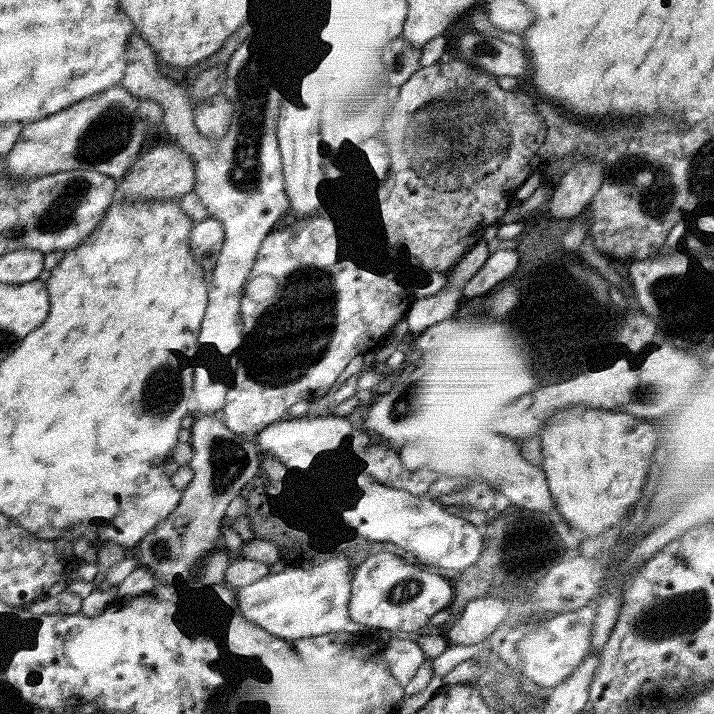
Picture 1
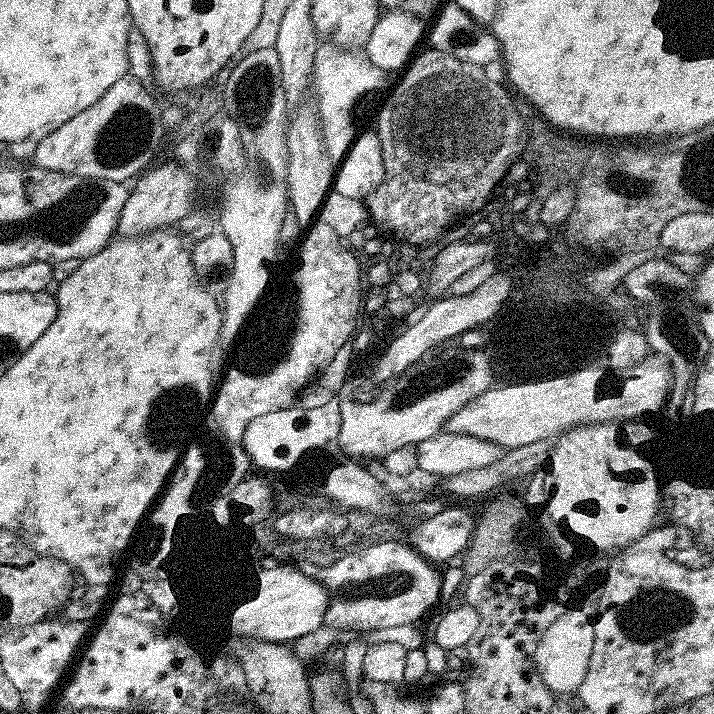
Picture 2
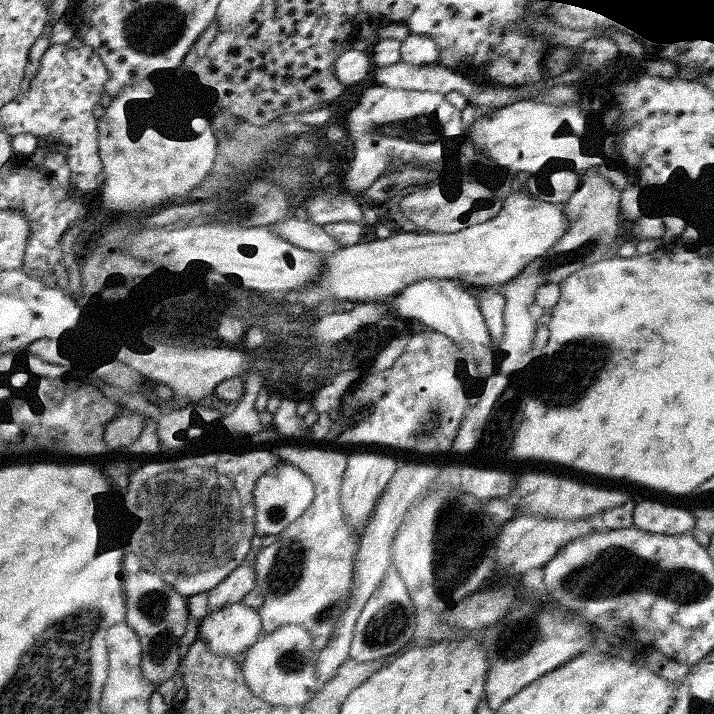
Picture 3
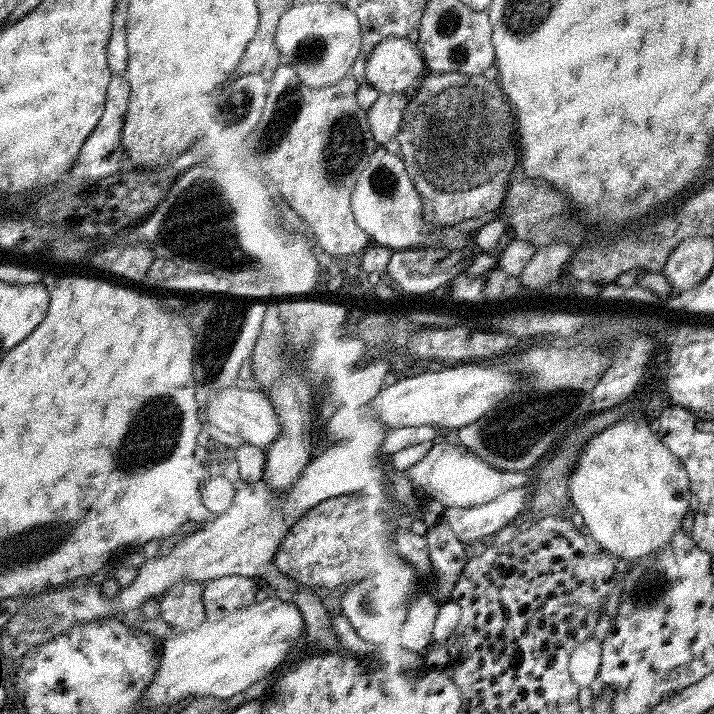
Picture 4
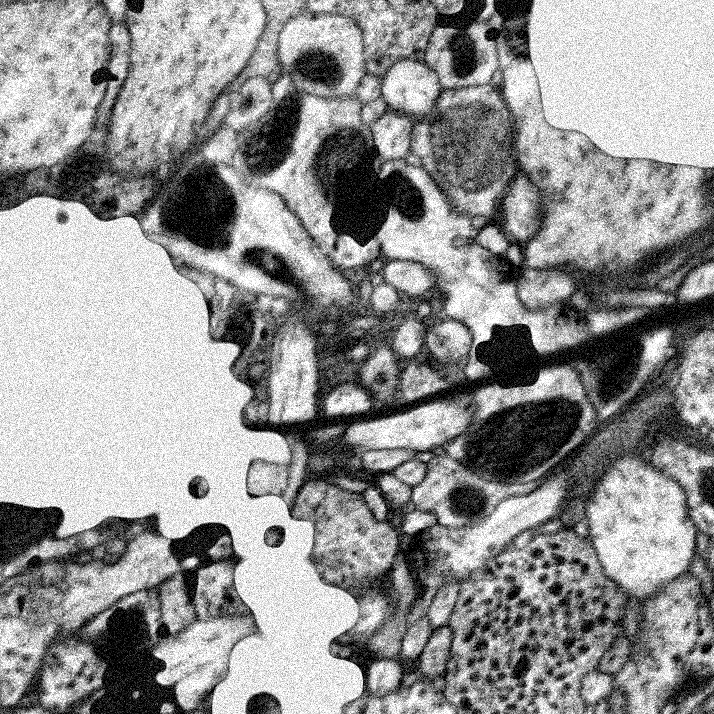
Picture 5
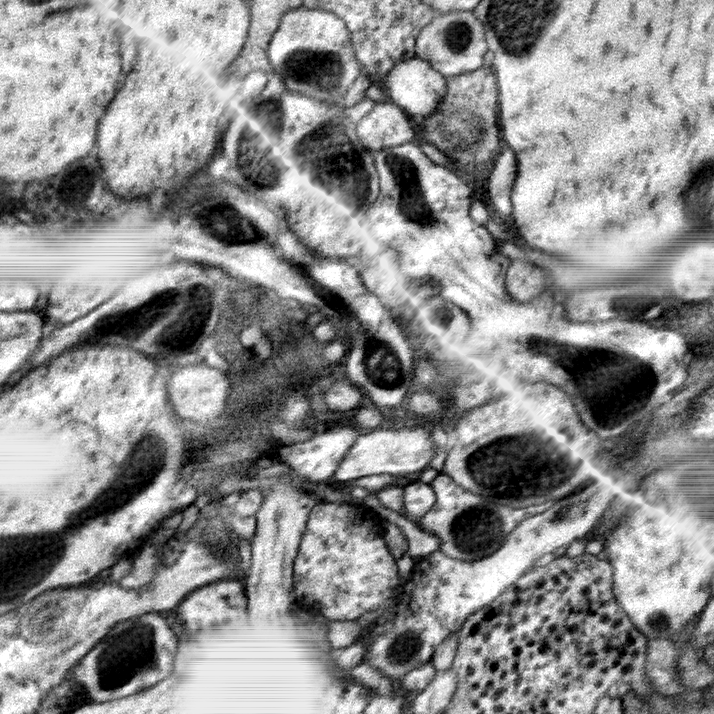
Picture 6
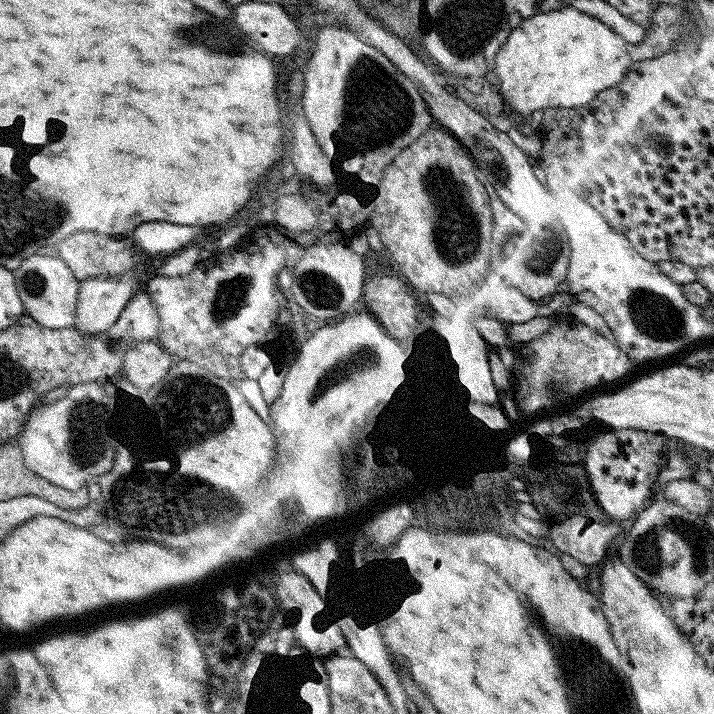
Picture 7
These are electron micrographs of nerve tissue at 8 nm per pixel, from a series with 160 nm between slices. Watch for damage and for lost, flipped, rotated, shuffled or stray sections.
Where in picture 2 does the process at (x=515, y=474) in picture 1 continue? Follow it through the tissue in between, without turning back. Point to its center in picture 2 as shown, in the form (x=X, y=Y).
(x=449, y=453)

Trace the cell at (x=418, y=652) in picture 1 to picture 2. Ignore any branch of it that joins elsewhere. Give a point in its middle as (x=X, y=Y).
(x=386, y=662)

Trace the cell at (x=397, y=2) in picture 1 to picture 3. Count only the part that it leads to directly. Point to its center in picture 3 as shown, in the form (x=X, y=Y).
(x=225, y=631)

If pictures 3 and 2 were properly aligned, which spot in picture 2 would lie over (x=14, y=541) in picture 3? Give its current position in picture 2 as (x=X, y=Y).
(x=615, y=55)

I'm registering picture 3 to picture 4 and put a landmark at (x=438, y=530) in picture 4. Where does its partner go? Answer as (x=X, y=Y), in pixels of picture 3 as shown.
(x=341, y=146)

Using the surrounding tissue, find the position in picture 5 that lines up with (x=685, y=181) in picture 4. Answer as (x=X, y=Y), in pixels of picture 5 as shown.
(x=694, y=193)

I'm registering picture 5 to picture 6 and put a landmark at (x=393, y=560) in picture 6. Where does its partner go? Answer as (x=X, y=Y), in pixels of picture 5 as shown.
(x=384, y=537)

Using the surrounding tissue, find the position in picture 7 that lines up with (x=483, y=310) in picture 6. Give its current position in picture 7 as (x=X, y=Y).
(x=305, y=246)

